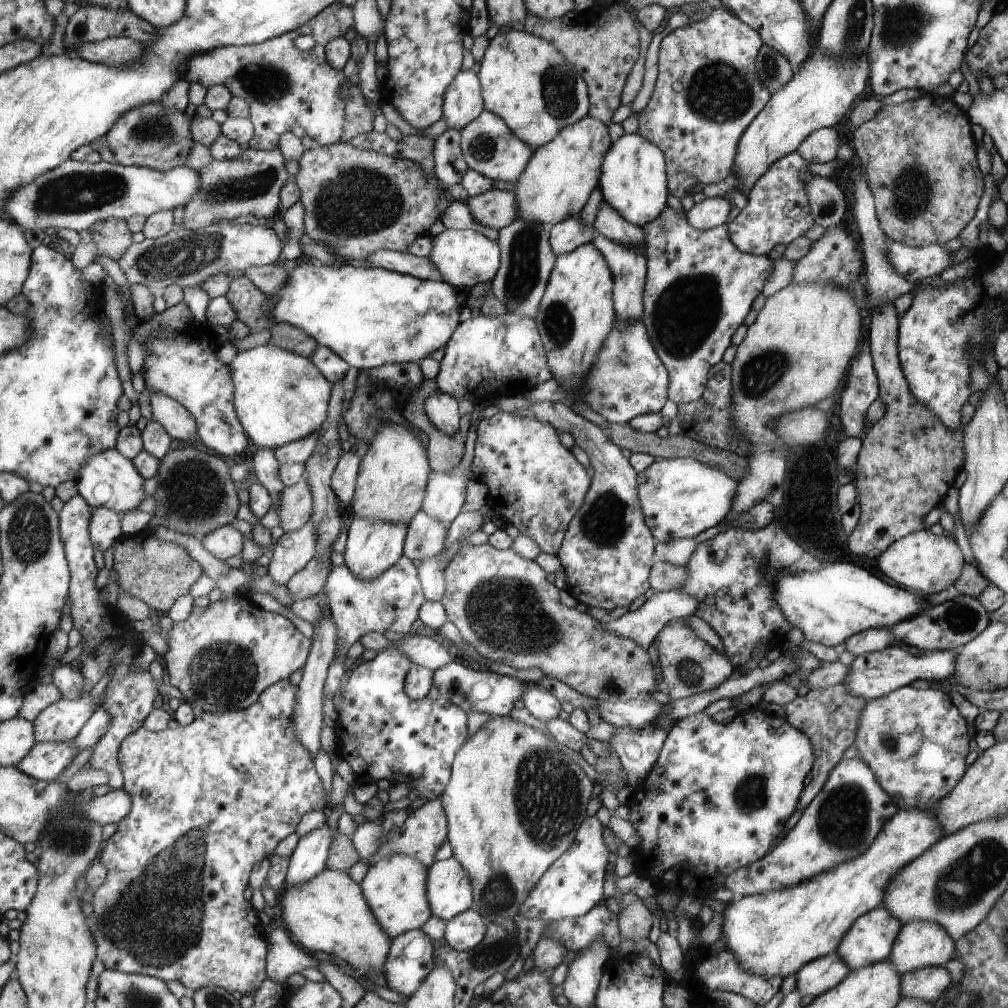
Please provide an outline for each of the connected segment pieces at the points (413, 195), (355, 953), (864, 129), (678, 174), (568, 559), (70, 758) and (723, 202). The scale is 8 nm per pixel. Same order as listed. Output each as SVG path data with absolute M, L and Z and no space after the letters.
M339 141L334 145L319 146L317 148L311 148L306 150L302 157L299 159L300 172L296 174L296 185L300 188L301 196L300 202L304 206L304 226L306 228L305 235L307 238L314 242L326 246L326 249L334 254L334 258L341 260L342 262L348 262L352 264L365 265L372 258L372 254L379 253L380 250L392 250L397 252L408 253L408 246L424 234L428 234L428 228L434 224L434 220L438 218L438 200L440 200L440 192L438 189L432 188L426 178L424 178L424 172L422 168L409 159L398 159L390 156L378 156L376 152L372 150L360 150L351 146L349 142Z
M326 867L308 884L287 888L279 898L279 905L289 933L306 950L337 956L366 977L373 970L384 974L393 939L364 898L361 884L352 880L348 873Z
M924 94L916 100L882 105L874 118L856 129L850 145L865 168L865 178L874 198L876 218L887 238L910 247L929 246L936 242L946 244L958 237L974 218L980 196L985 192L985 175L978 170L977 144L972 138L970 120L958 108L958 104L952 104L950 97Z
M724 6L714 9L701 21L690 22L664 37L659 47L658 77L647 106L639 114L637 134L662 148L668 162L668 193L682 199L684 184L698 182L702 187L719 183L735 168L739 142L751 122L766 108L772 94L756 74L756 54L762 48L759 31Z
M535 402L524 410L516 410L520 418L538 418L542 422L550 422L556 426L556 430L568 432L574 436L579 447L590 457L591 466L594 467L592 487L584 498L583 507L579 510L576 518L568 526L566 539L559 550L563 572L566 574L568 585L567 591L580 604L587 608L596 607L608 612L623 606L632 604L640 594L644 594L650 587L648 572L652 566L652 554L656 540L651 528L647 526L647 519L644 518L643 506L640 503L639 486L636 486L636 471L630 466L629 460L622 456L622 450L608 440L608 436L595 426L574 412L567 403L562 402Z
M76 738L69 742L39 742L19 768L37 780L56 781L81 752Z
M723 197L706 198L688 212L688 222L697 230L711 230L728 220L733 202Z

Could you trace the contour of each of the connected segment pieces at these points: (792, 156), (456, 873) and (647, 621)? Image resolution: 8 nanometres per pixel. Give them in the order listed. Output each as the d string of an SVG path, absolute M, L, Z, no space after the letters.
M798 152L789 153L773 164L759 182L745 193L748 204L728 224L732 243L740 251L752 255L768 255L776 245L788 245L796 238L804 236L815 224L806 196L806 182L813 176L808 164L804 158L800 158Z
M454 856L430 866L427 886L432 914L447 922L475 904L471 875Z
M659 591L653 594L638 610L628 612L620 618L607 618L603 621L604 630L610 634L619 635L620 638L628 638L636 642L636 646L642 646L648 650L651 643L656 639L656 634L664 628L666 624L677 618L694 616L700 600L696 596L688 596L679 591Z

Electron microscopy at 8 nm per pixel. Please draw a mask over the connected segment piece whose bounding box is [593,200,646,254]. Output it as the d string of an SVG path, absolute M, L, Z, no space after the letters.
M606 200L600 203L593 226L597 234L602 234L624 246L635 247L642 254L646 253L646 238L644 238L642 227L635 226L626 218L622 218L620 212L609 206Z

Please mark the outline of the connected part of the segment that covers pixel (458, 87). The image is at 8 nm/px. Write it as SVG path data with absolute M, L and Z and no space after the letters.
M460 70L452 79L444 99L444 120L451 129L461 131L485 110L479 75Z

